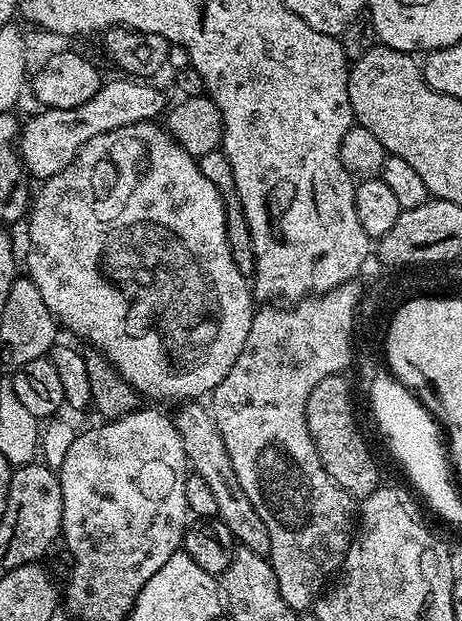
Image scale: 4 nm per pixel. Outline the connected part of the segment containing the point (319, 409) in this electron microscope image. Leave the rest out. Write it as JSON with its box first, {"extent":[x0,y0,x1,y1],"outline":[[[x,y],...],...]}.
{"extent":[306,373,382,500],"outline":[[[343,373],[326,376],[326,380],[310,392],[310,400],[306,400],[306,424],[310,428],[314,448],[318,448],[318,460],[322,460],[322,468],[326,468],[330,480],[334,480],[334,484],[352,495],[353,499],[362,500],[381,486],[382,478],[363,432],[356,427],[352,386],[344,377]]]}

